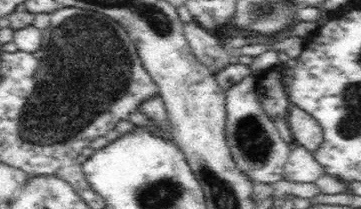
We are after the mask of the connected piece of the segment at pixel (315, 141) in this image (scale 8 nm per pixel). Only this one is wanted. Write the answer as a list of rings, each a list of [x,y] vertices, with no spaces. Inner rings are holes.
[[[297,105],[291,106],[287,118],[288,128],[292,132],[294,143],[316,151],[324,141],[321,125],[311,114]]]

